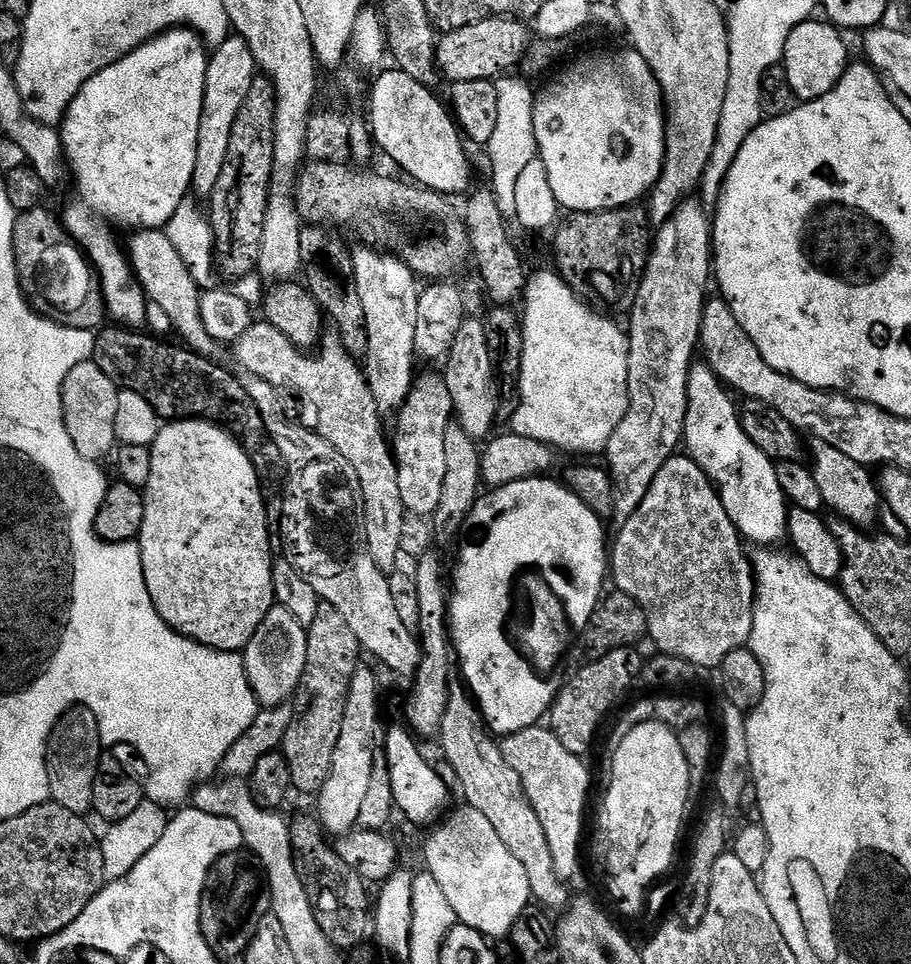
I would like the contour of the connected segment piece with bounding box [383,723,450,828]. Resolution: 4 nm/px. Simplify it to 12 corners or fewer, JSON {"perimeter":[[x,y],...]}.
{"perimeter":[[405,723],[389,728],[397,811],[430,828],[450,794]]}

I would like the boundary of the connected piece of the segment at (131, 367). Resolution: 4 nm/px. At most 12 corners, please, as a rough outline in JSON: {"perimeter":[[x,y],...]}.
{"perimeter":[[120,326],[97,335],[106,378],[161,421],[209,420],[282,492],[280,451],[241,377]]}

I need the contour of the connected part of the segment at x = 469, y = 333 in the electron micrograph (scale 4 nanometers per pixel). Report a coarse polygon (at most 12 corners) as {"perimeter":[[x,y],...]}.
{"perimeter":[[465,319],[442,375],[476,442],[500,412],[483,319]]}

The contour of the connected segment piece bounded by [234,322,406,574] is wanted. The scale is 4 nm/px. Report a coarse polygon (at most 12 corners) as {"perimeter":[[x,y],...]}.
{"perimeter":[[267,322],[247,375],[300,399],[299,423],[354,466],[370,556],[394,570],[406,513],[385,421],[339,336],[309,354]]}

